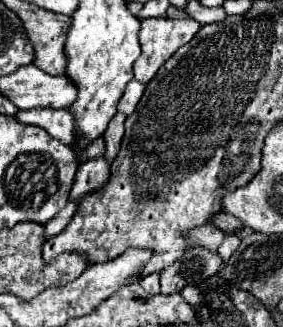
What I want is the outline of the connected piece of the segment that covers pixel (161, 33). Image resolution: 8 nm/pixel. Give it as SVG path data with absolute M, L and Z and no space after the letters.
M143 19L141 21L141 57L135 61L133 71L135 79L141 83L149 83L157 69L185 43L193 39L193 35L201 29L201 25L187 19Z

